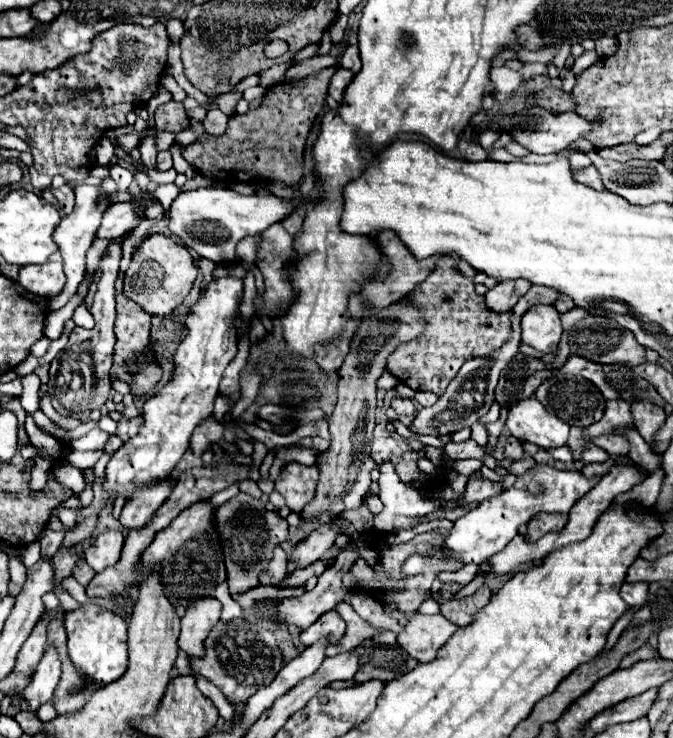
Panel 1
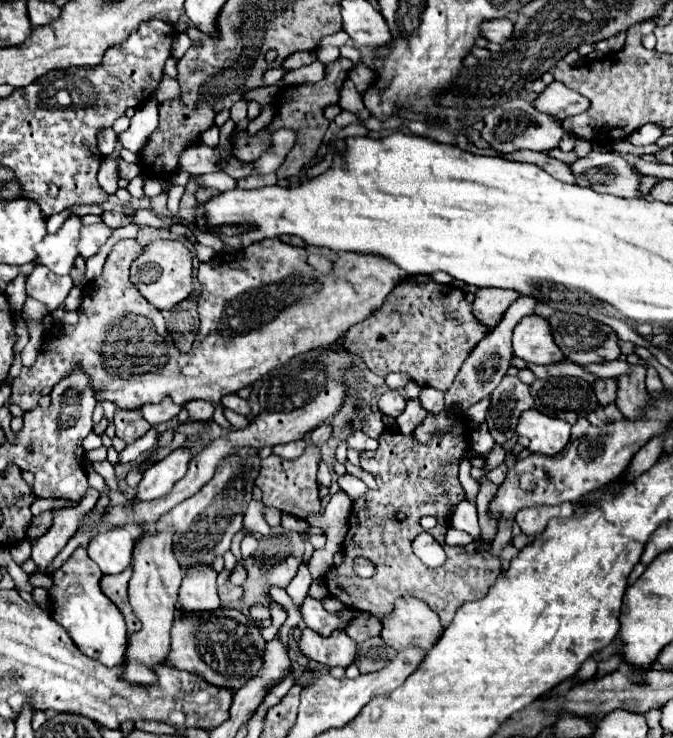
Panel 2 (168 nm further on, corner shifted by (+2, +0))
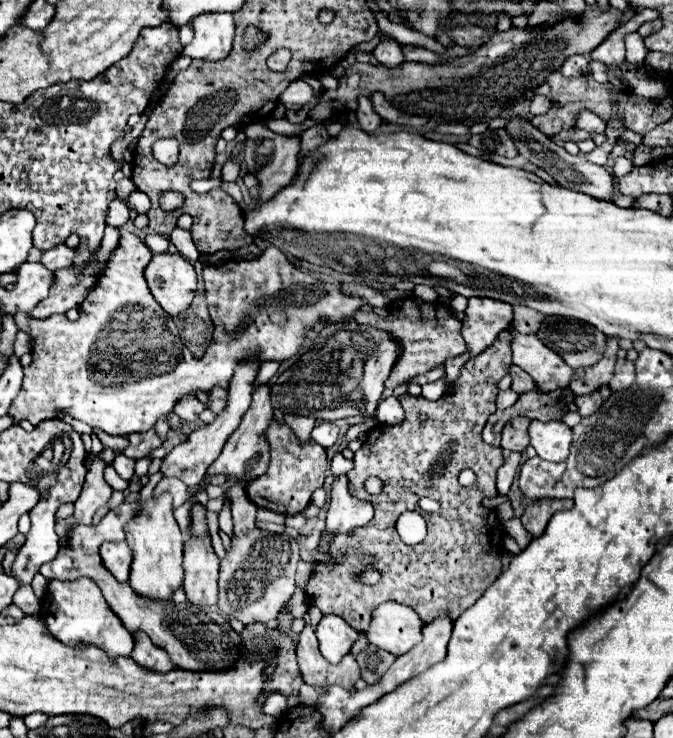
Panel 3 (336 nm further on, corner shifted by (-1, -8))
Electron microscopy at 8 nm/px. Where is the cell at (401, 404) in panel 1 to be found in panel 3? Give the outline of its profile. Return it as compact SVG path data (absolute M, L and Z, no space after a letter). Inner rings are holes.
M386 398L378 406L378 420L380 424L398 424L404 418L404 410L398 398Z

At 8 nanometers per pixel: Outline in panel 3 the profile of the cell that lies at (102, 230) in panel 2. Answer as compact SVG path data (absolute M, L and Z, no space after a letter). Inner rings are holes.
M58 244L56 248L50 248L46 252L42 252L40 264L44 264L48 270L58 270L58 268L66 268L68 264L72 264L76 256L76 248L68 248L66 244Z

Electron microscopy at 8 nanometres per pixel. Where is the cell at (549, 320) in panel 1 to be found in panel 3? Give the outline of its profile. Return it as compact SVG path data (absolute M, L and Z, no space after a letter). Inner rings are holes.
M516 334L512 338L512 362L532 376L540 392L566 388L574 372L534 334Z

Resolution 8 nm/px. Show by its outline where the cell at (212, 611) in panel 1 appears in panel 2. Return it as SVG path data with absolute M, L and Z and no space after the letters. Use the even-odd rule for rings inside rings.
M191 568L187 570L181 588L179 588L179 602L185 614L195 612L213 612L221 606L215 586L215 570L213 568Z

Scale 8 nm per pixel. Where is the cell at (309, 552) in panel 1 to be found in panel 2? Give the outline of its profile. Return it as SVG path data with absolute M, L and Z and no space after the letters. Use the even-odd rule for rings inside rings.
M281 532L281 534L273 534L273 536L265 536L261 540L261 548L257 552L259 556L259 562L253 562L251 558L247 558L243 564L249 572L249 578L245 580L243 584L243 600L247 606L255 606L255 604L263 604L263 606L269 606L265 594L267 594L267 586L269 584L275 584L275 586L281 586L285 588L293 576L299 572L299 566L303 564L305 560L305 548L303 548L305 540L299 532Z

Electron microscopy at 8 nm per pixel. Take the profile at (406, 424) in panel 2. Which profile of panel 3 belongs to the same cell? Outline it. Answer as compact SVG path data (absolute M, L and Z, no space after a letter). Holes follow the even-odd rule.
M470 298L468 306L464 310L462 318L462 338L468 346L468 350L456 358L450 358L444 364L448 386L454 384L456 376L460 374L460 368L464 362L468 362L472 356L480 354L496 336L508 328L512 322L512 306L504 304L500 300L484 300L484 298Z

